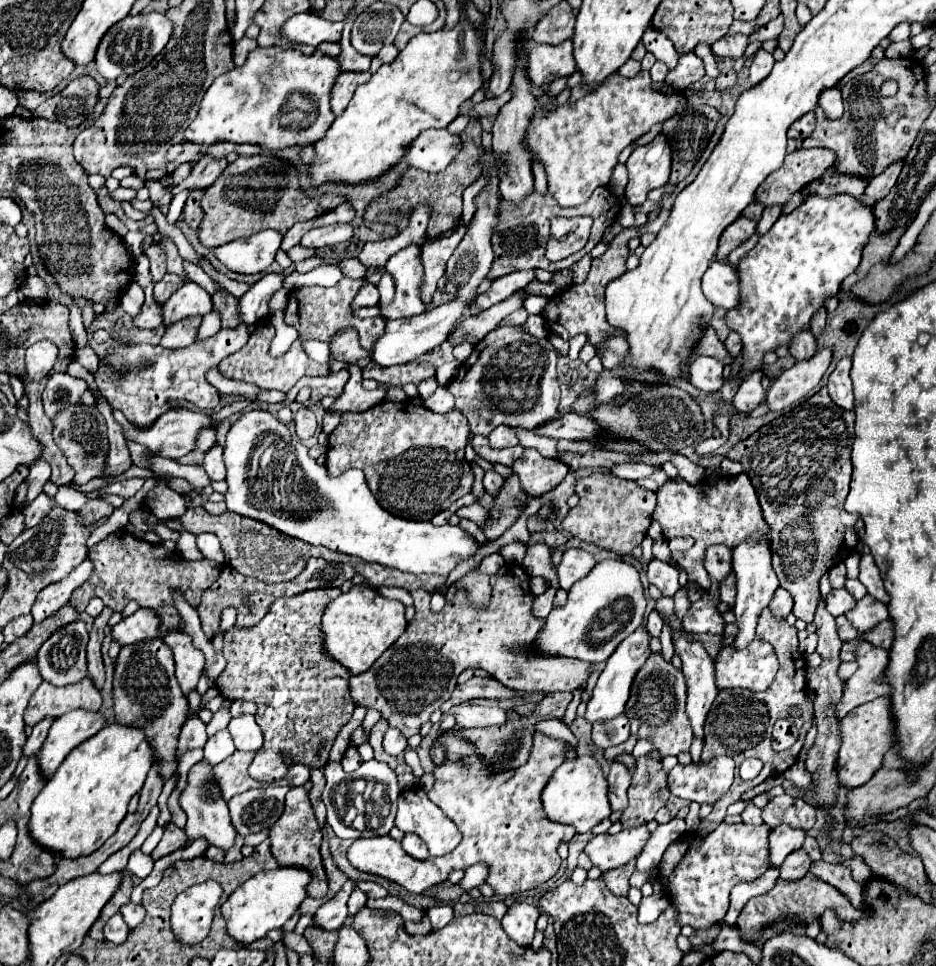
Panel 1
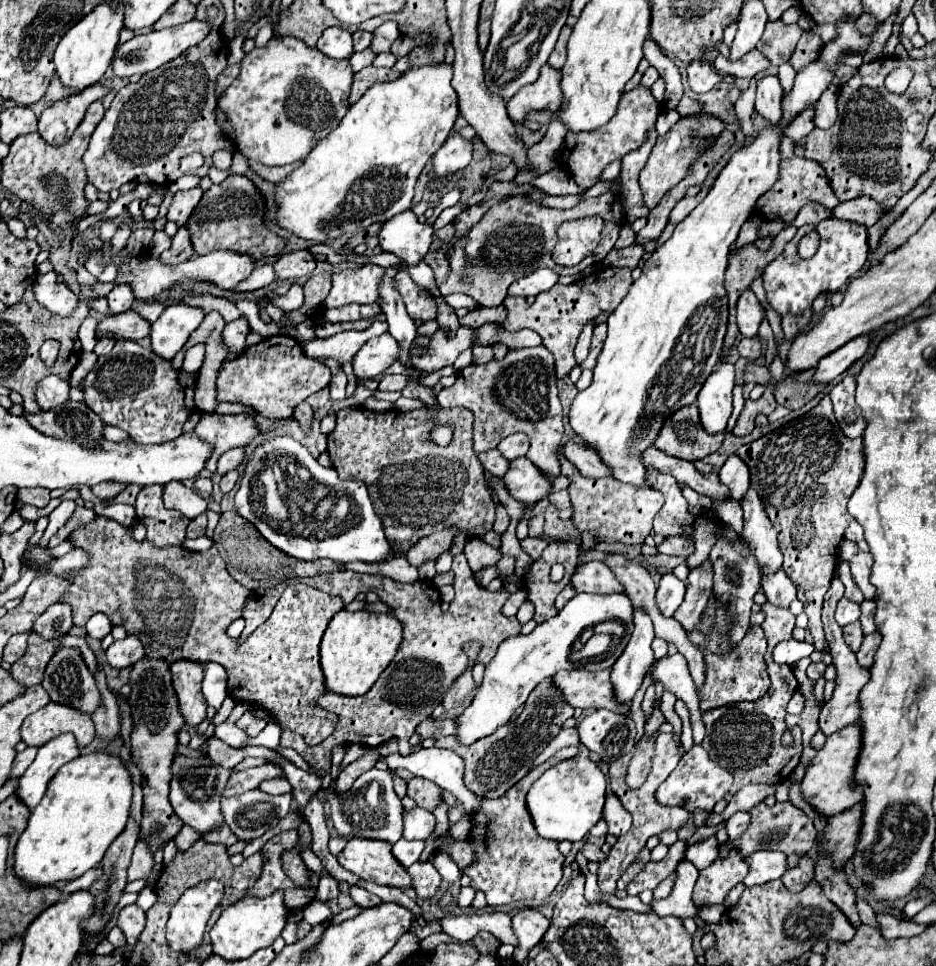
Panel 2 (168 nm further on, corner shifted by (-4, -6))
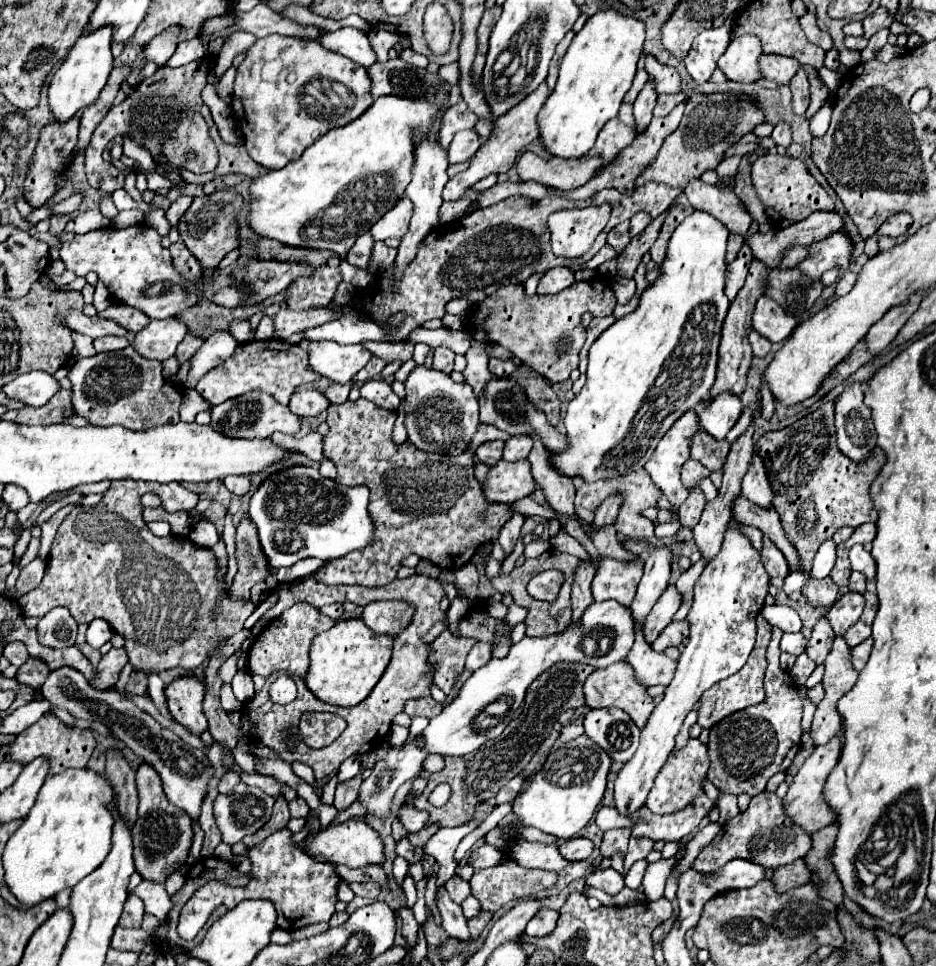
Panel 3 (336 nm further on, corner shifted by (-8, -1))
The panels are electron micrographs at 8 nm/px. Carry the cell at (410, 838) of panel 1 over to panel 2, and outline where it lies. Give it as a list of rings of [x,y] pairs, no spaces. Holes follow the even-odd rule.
[[[416,861],[416,863],[412,863],[408,867],[408,873],[412,877],[416,895],[420,899],[428,899],[428,897],[436,895],[442,877],[440,877],[440,873],[436,871],[436,867],[430,861]]]

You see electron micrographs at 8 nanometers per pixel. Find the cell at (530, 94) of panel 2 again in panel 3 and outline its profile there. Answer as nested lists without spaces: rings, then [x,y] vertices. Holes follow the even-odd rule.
[[[540,84],[540,88],[534,90],[528,98],[524,98],[516,108],[512,108],[512,112],[506,112],[504,116],[496,118],[496,122],[494,122],[494,124],[496,124],[496,126],[494,126],[496,132],[492,132],[490,138],[480,146],[480,152],[476,152],[476,156],[472,158],[470,166],[468,166],[464,172],[460,172],[460,174],[456,174],[454,178],[448,180],[448,184],[446,184],[444,192],[442,192],[442,200],[460,200],[462,194],[464,194],[468,188],[472,188],[478,180],[486,178],[488,174],[492,174],[492,172],[496,172],[496,174],[508,172],[508,170],[512,168],[512,164],[516,162],[516,158],[524,152],[524,148],[526,148],[532,140],[538,138],[536,116],[538,116],[540,108],[544,106],[544,102],[546,102],[548,96],[550,96],[550,92],[548,92],[546,84]]]

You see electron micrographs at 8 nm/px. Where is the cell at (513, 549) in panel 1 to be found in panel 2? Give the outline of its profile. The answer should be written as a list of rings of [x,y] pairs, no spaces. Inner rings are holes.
[[[468,539],[466,547],[464,547],[464,555],[466,555],[472,571],[478,571],[488,565],[496,565],[502,559],[500,549],[488,545],[484,539]]]

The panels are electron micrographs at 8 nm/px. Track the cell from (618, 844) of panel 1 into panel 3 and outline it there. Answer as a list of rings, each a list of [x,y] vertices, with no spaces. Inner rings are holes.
[[[570,838],[570,840],[564,840],[562,844],[558,844],[558,852],[568,862],[586,860],[592,854],[592,850],[594,850],[594,844],[588,838]]]

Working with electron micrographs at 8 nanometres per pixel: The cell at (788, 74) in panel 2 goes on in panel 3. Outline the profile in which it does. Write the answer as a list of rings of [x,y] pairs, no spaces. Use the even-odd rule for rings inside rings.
[[[800,70],[792,82],[790,82],[790,90],[792,90],[792,108],[798,116],[804,116],[808,110],[808,102],[810,102],[810,82],[804,70]]]

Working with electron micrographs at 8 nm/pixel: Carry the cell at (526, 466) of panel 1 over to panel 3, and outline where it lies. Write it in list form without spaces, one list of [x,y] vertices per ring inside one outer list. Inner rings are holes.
[[[498,460],[496,466],[490,468],[486,480],[480,484],[486,496],[486,502],[512,504],[520,498],[526,498],[534,492],[534,480],[530,474],[530,462],[506,462]]]

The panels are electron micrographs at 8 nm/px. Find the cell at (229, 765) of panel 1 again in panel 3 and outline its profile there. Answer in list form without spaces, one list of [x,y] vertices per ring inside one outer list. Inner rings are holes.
[[[228,772],[228,774],[224,774],[224,776],[220,778],[220,782],[218,782],[218,792],[220,792],[220,794],[228,794],[228,792],[232,792],[232,788],[234,788],[238,782],[240,782],[240,776],[234,774],[234,772]]]

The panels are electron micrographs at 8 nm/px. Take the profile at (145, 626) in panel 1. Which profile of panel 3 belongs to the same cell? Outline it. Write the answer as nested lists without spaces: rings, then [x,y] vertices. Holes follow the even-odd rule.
[[[120,648],[120,650],[110,650],[106,656],[102,656],[100,664],[96,666],[94,674],[96,678],[90,680],[90,686],[96,688],[96,690],[110,690],[114,688],[114,684],[118,682],[118,676],[120,676],[120,670],[122,666],[128,662],[128,656],[126,656],[126,650]]]

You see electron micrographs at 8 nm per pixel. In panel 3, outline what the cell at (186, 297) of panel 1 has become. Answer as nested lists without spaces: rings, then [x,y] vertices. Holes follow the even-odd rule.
[[[152,320],[142,332],[136,334],[132,340],[132,348],[144,356],[146,360],[166,360],[174,356],[176,346],[184,340],[186,328],[180,320]]]

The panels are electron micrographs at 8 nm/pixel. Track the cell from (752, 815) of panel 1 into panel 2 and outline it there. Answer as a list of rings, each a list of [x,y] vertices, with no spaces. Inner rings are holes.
[[[740,811],[736,815],[732,815],[728,821],[726,821],[726,829],[728,829],[728,835],[732,841],[740,839],[742,833],[748,829],[750,825],[750,813],[748,811]]]

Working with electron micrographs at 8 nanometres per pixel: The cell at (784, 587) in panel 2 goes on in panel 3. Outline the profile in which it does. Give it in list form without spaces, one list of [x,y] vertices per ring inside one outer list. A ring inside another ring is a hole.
[[[764,536],[762,540],[762,560],[764,560],[764,568],[768,572],[770,578],[786,578],[790,572],[788,572],[788,564],[784,560],[784,554],[772,544],[772,540],[768,536]]]

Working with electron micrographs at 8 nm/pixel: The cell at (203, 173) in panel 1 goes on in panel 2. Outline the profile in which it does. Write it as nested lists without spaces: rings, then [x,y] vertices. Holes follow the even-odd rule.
[[[194,187],[194,189],[188,189],[188,191],[178,191],[172,199],[170,209],[168,209],[168,221],[176,221],[178,225],[186,225],[188,217],[192,215],[192,211],[198,205],[202,195],[204,195],[202,187]]]

